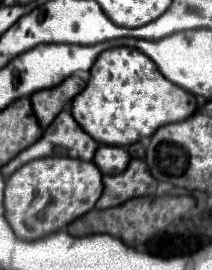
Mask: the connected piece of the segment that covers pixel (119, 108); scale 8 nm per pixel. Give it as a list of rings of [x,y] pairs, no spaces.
[[[116,47],[100,53],[100,57],[90,69],[90,79],[84,91],[76,95],[76,99],[72,101],[74,119],[88,135],[92,135],[92,139],[96,139],[100,145],[120,145],[120,147],[132,145],[144,137],[152,137],[152,133],[158,127],[184,121],[194,111],[196,111],[196,97],[192,93],[186,93],[178,85],[170,83],[168,79],[164,79],[164,75],[160,75],[156,65],[144,53],[130,47]]]

